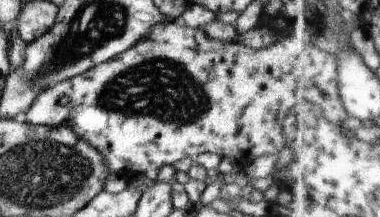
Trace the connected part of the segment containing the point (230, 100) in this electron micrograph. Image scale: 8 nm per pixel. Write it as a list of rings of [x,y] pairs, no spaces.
[[[174,21],[158,23],[156,27],[152,27],[148,31],[148,35],[145,35],[144,39],[138,39],[132,47],[128,47],[126,51],[122,51],[116,57],[98,63],[94,67],[90,67],[88,71],[84,71],[84,73],[59,81],[52,85],[52,87],[48,87],[48,89],[42,89],[36,95],[36,99],[30,103],[30,107],[28,107],[26,113],[24,113],[24,121],[32,126],[68,127],[78,139],[83,139],[90,147],[96,147],[96,151],[100,151],[100,155],[102,155],[109,173],[130,169],[130,172],[134,175],[144,175],[149,179],[154,179],[158,169],[162,165],[172,165],[172,163],[176,163],[176,161],[180,161],[180,159],[184,159],[186,156],[194,160],[197,155],[206,152],[213,153],[219,158],[226,157],[230,160],[233,159],[241,167],[250,164],[255,157],[260,157],[260,155],[269,155],[272,153],[283,158],[285,148],[283,145],[282,121],[295,104],[307,104],[312,101],[312,103],[316,103],[316,105],[320,105],[323,108],[326,117],[328,117],[328,109],[330,109],[330,119],[328,121],[334,123],[334,125],[342,126],[342,123],[348,119],[349,113],[346,111],[344,105],[342,105],[343,99],[340,93],[338,93],[338,89],[340,87],[338,87],[337,57],[318,46],[312,45],[309,38],[278,37],[275,42],[259,50],[254,50],[236,41],[222,43],[214,38],[209,38],[202,30],[192,29]]]

